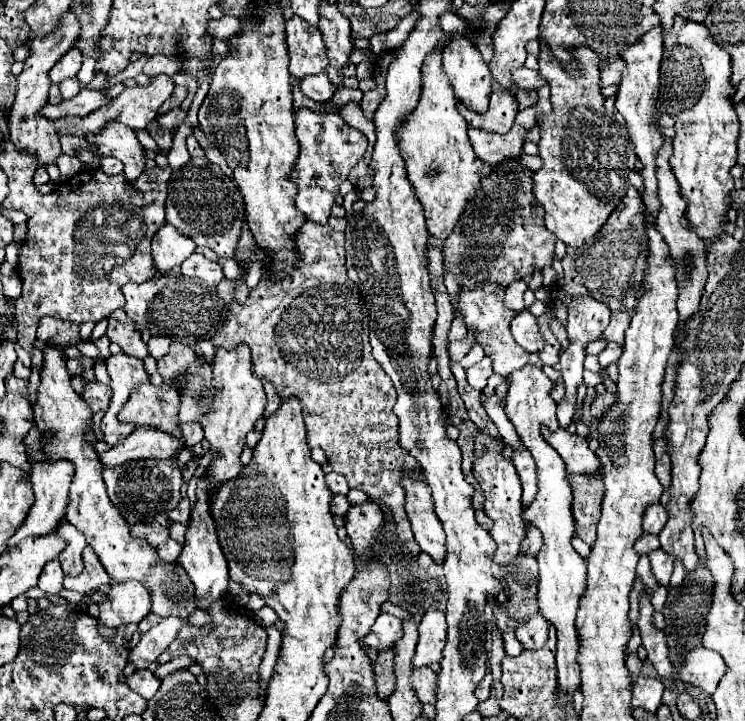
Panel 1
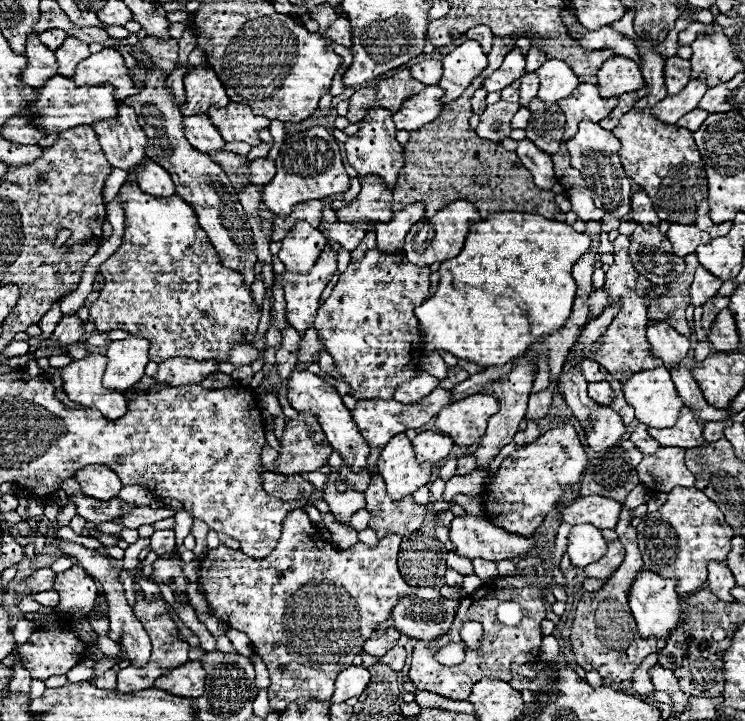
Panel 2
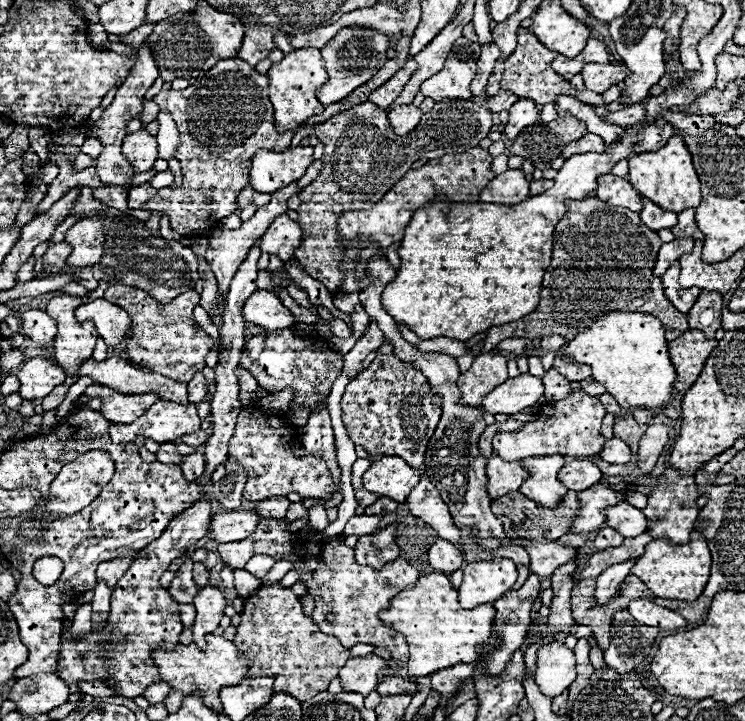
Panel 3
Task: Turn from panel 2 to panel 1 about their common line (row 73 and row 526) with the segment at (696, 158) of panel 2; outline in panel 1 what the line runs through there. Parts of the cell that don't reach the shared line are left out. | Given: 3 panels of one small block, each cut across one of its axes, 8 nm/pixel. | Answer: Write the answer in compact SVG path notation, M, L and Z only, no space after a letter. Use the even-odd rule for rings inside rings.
M650 504L644 512L644 518L642 518L642 528L644 532L652 532L652 534L658 534L664 524L668 520L668 512L662 508L662 504Z

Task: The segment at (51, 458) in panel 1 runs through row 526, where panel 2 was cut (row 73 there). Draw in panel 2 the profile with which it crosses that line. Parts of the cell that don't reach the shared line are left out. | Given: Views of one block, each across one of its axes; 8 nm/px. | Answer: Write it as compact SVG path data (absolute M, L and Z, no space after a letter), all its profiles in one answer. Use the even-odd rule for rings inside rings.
M104 48L98 54L82 60L76 66L76 74L72 78L76 86L104 86L110 84L116 90L116 98L128 98L138 94L144 86L138 86L128 76L126 62L122 54L114 48Z

